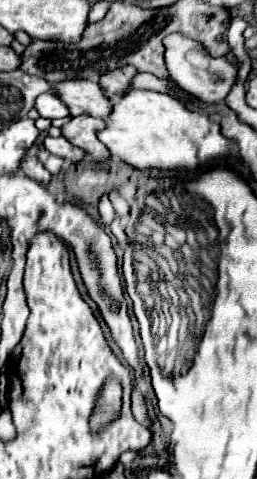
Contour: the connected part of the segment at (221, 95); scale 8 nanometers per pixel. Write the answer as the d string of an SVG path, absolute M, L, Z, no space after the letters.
M179 32L165 36L163 46L165 46L165 66L171 74L171 78L185 92L193 94L195 98L203 100L205 104L223 102L227 98L227 94L231 92L231 88L237 82L237 66L235 64L231 64L225 56L213 58L199 40L193 40L185 34L179 34Z

